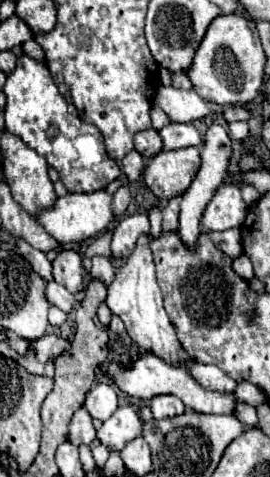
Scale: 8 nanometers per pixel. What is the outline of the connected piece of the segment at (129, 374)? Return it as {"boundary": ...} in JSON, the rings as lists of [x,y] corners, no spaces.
{"boundary":[[[140,355],[134,363],[132,369],[112,369],[112,377],[110,377],[124,393],[128,393],[130,397],[136,399],[152,399],[156,395],[168,393],[168,395],[176,395],[186,407],[198,411],[198,413],[210,413],[210,415],[230,415],[234,411],[234,393],[220,393],[220,391],[208,391],[202,385],[198,385],[190,373],[184,367],[174,367],[164,363],[162,359],[158,359],[156,355]]]}

